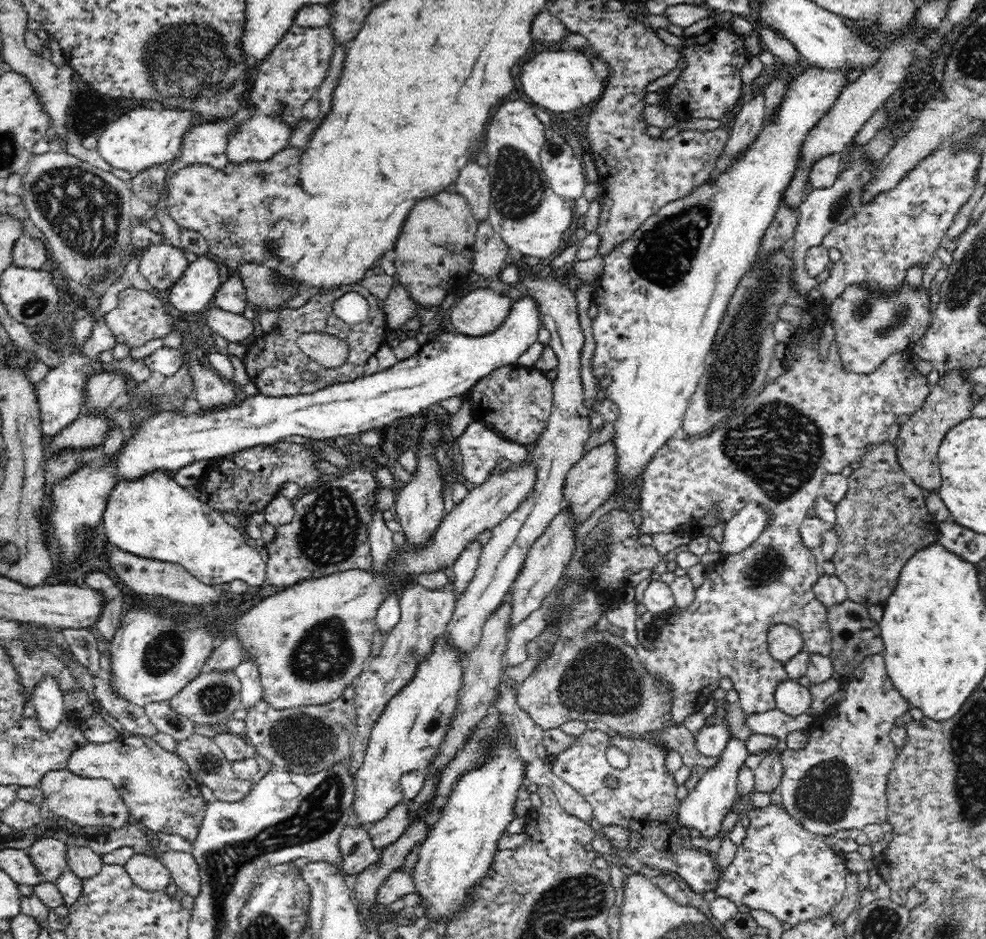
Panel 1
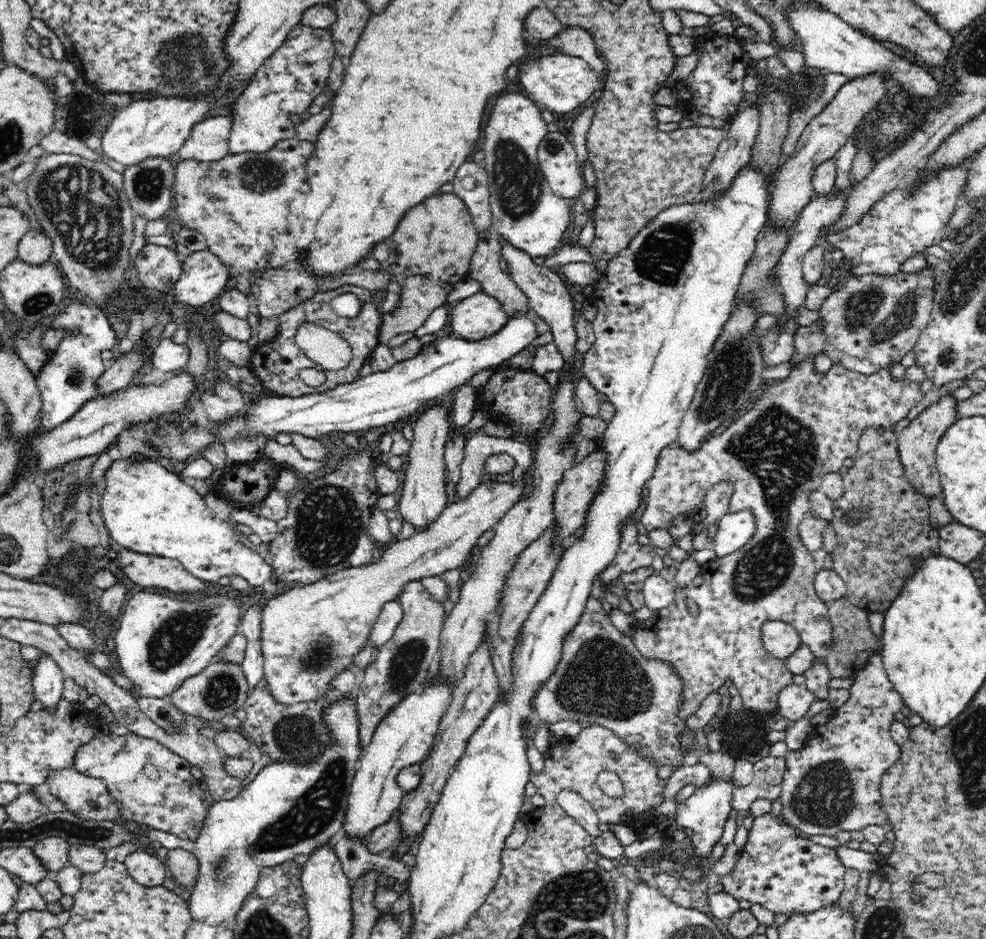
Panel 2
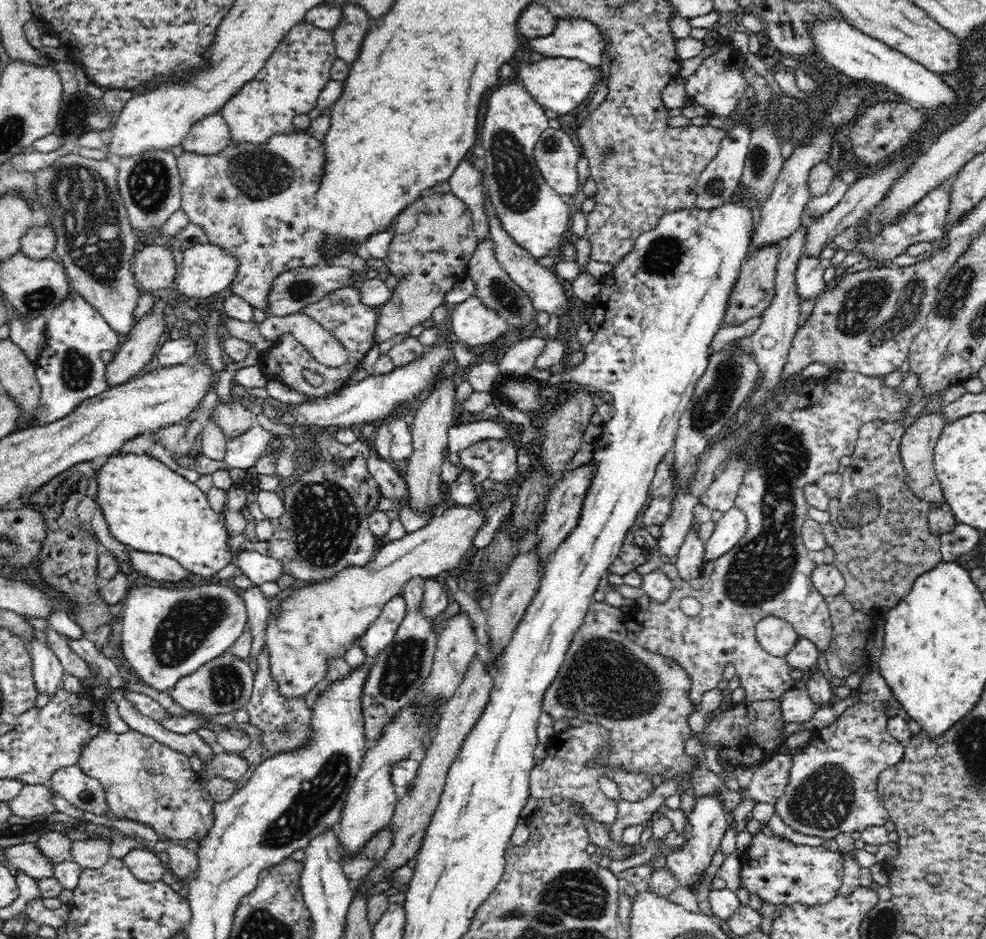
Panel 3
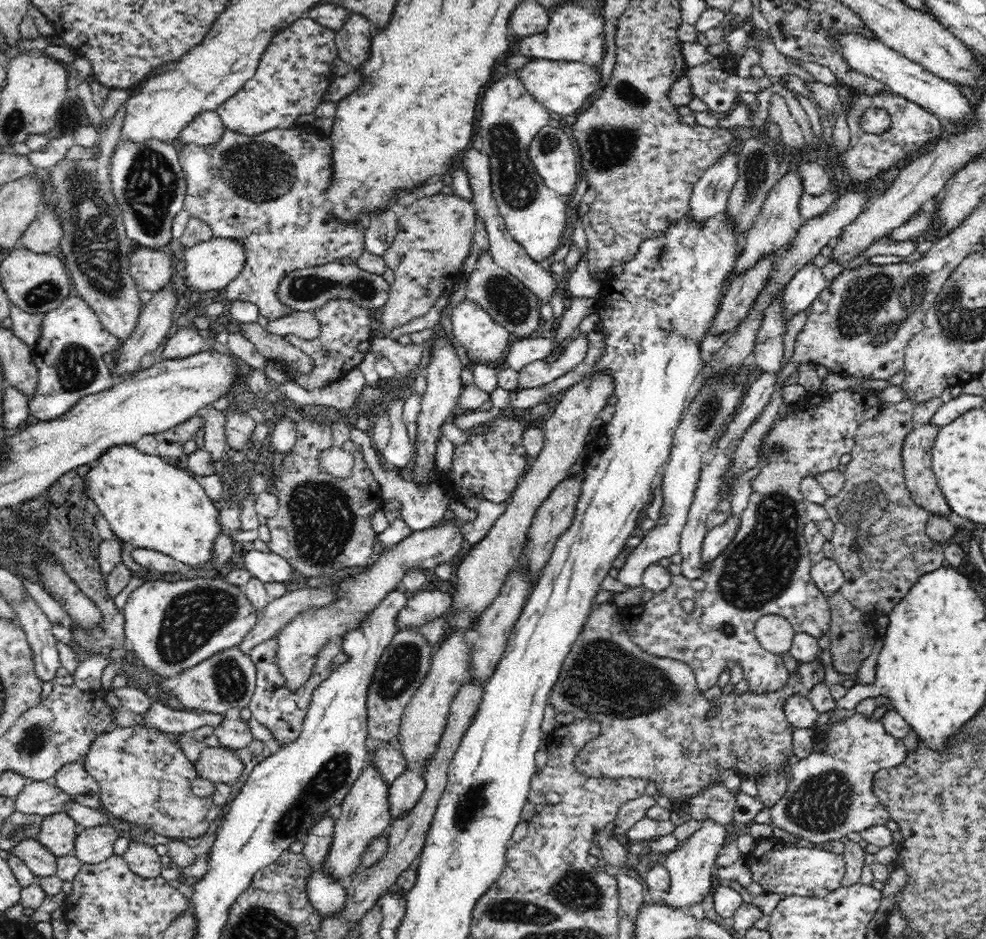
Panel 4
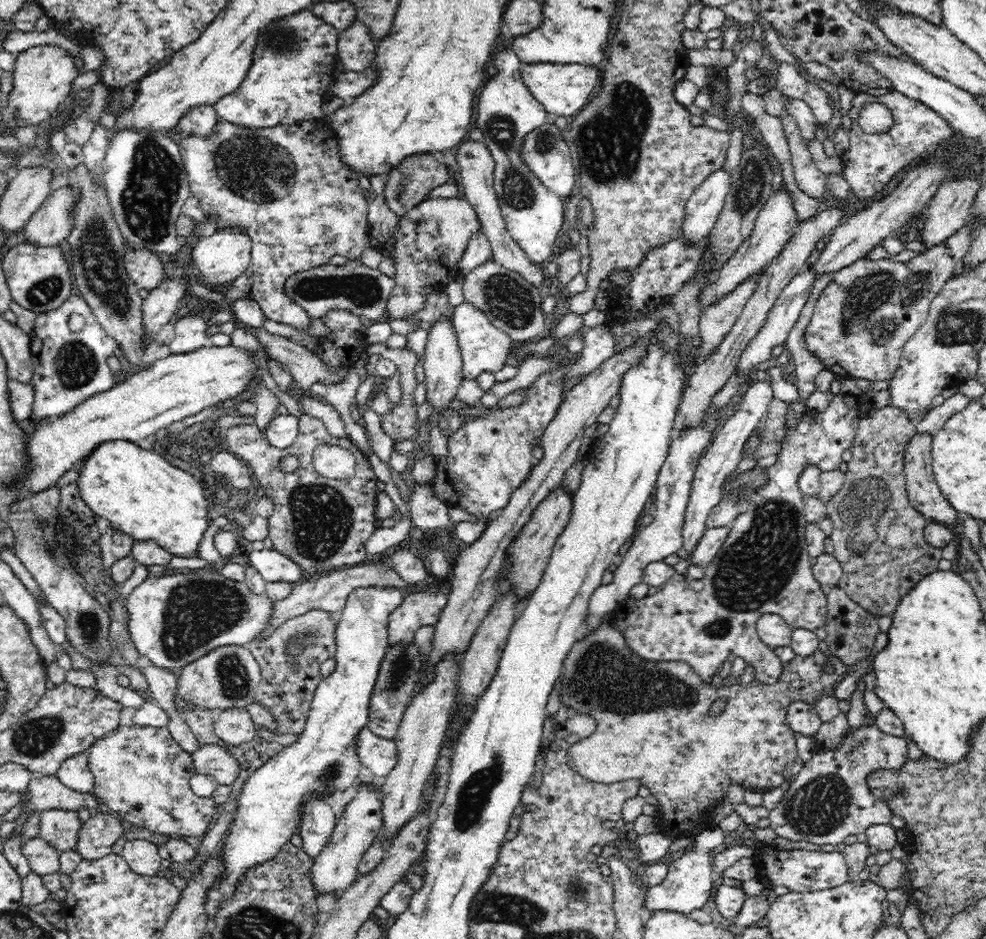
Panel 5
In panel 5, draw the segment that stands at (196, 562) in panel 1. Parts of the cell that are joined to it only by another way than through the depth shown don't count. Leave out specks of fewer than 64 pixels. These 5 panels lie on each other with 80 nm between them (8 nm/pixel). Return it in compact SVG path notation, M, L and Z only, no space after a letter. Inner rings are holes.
M108 439L98 443L79 462L77 468L79 472L76 484L80 489L80 496L99 518L110 521L110 525L116 530L131 536L134 543L153 540L171 555L180 558L198 556L198 544L211 523L208 520L208 499L204 497L201 481L170 464L168 457L156 451L142 449L138 443L124 439ZM253 549L244 560L254 567L266 582L297 582L302 566L276 549Z

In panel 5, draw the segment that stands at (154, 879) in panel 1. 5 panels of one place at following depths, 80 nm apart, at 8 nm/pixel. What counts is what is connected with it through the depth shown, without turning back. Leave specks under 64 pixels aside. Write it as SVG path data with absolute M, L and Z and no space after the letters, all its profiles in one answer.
M133 839L126 841L120 855L136 874L156 876L161 868L161 858L155 842Z

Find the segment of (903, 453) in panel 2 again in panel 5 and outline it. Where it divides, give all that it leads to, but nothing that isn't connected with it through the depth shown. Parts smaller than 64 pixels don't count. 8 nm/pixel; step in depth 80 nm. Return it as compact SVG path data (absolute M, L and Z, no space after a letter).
M916 433L910 440L904 455L904 476L906 481L907 497L912 508L921 514L926 521L936 523L936 525L948 525L953 528L958 524L958 512L948 499L942 494L937 485L932 468L932 438L928 433Z

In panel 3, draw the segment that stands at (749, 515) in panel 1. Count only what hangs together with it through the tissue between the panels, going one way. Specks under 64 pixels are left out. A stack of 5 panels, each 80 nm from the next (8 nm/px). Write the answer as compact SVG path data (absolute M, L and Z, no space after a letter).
M735 506L727 510L716 523L708 542L704 543L706 561L720 558L720 555L732 550L744 535L747 518L745 513Z

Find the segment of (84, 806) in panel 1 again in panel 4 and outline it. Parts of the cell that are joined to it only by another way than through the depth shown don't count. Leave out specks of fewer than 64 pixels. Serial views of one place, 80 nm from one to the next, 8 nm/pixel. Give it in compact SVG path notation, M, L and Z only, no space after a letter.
M84 759L61 767L52 782L68 797L72 797L74 803L103 811L100 800L100 786L91 774L88 774L88 771L84 769Z

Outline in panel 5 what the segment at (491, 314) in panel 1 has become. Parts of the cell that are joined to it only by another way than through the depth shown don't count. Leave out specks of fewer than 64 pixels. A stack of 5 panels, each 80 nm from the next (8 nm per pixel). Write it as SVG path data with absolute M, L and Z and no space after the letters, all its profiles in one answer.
M464 302L454 308L452 324L456 329L457 343L463 360L463 378L475 380L482 372L496 373L504 368L513 340L502 330L496 328L487 315L474 304Z

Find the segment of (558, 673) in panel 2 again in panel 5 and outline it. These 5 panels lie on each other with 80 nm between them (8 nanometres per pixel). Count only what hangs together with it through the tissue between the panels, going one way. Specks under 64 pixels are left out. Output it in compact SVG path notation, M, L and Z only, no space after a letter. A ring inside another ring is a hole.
M612 612L603 618L602 625L600 625L598 629L594 629L591 633L588 633L587 636L581 636L569 650L563 662L558 692L561 703L567 706L568 709L573 708L577 714L589 715L595 720L597 728L588 738L583 738L581 742L573 744L566 754L566 763L578 774L581 774L583 778L596 783L612 784L635 779L639 781L642 786L648 786L650 793L658 799L657 806L659 807L659 813L654 819L662 830L660 833L670 836L700 834L704 832L704 830L708 830L708 828L702 826L702 824L704 824L704 818L702 818L702 816L704 816L704 812L707 811L708 807L713 807L716 803L726 800L726 792L728 792L730 782L736 782L736 784L740 784L740 786L744 786L744 788L758 788L758 790L762 792L780 787L790 776L790 770L792 770L795 760L798 758L795 742L796 735L787 726L788 708L796 701L814 705L820 696L835 697L833 686L840 682L850 671L850 668L848 668L840 658L834 657L832 654L825 656L822 651L817 649L812 655L796 655L787 665L781 667L781 674L773 683L764 683L762 679L754 679L745 685L737 683L714 687L711 683L706 683L704 679L700 678L699 674L696 674L696 671L684 661L646 661L635 656L634 653L629 652L627 646L625 646L624 637L622 637L620 632L617 632L616 629L612 628L611 614ZM825 661L833 666L832 673L826 673L824 669L822 669ZM716 700L726 700L726 702L724 702L724 712L718 714L718 716L710 716L710 704L714 704Z

